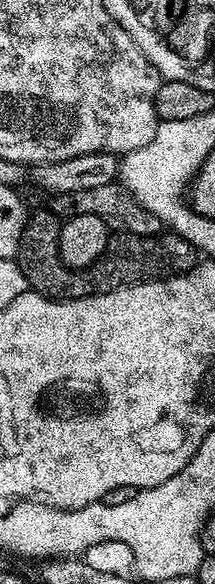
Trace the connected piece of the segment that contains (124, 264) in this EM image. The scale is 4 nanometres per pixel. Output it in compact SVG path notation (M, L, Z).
M32 212L19 240L17 262L24 272L28 286L42 297L53 301L74 301L77 297L91 297L95 293L108 293L139 281L154 281L177 273L187 273L197 263L197 251L176 233L164 231L157 237L142 237L132 233L116 232L110 238L105 251L89 268L70 269L59 260L58 252L47 242L46 212Z

